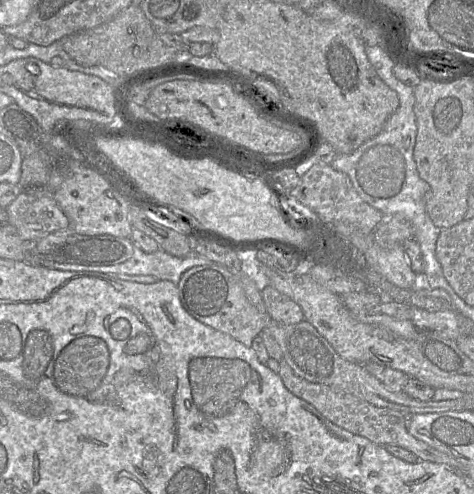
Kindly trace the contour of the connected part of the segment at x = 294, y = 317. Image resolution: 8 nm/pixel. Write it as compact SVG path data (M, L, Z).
M268 284L261 291L261 296L267 313L273 322L293 325L304 320L301 307L271 285Z

